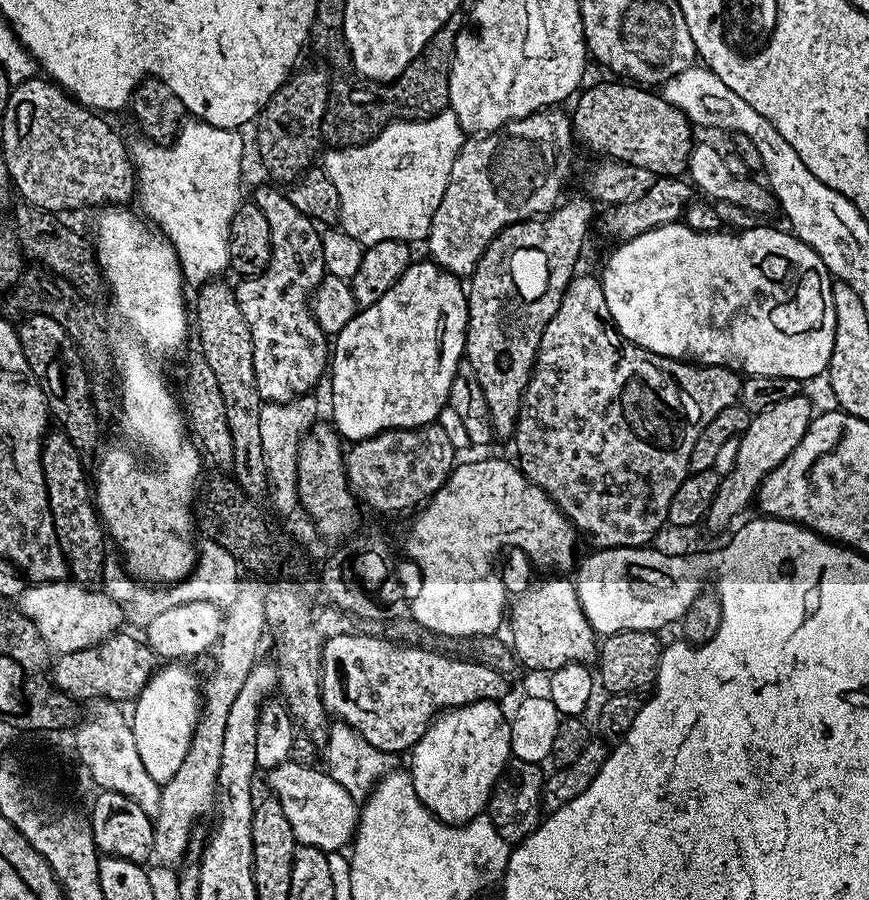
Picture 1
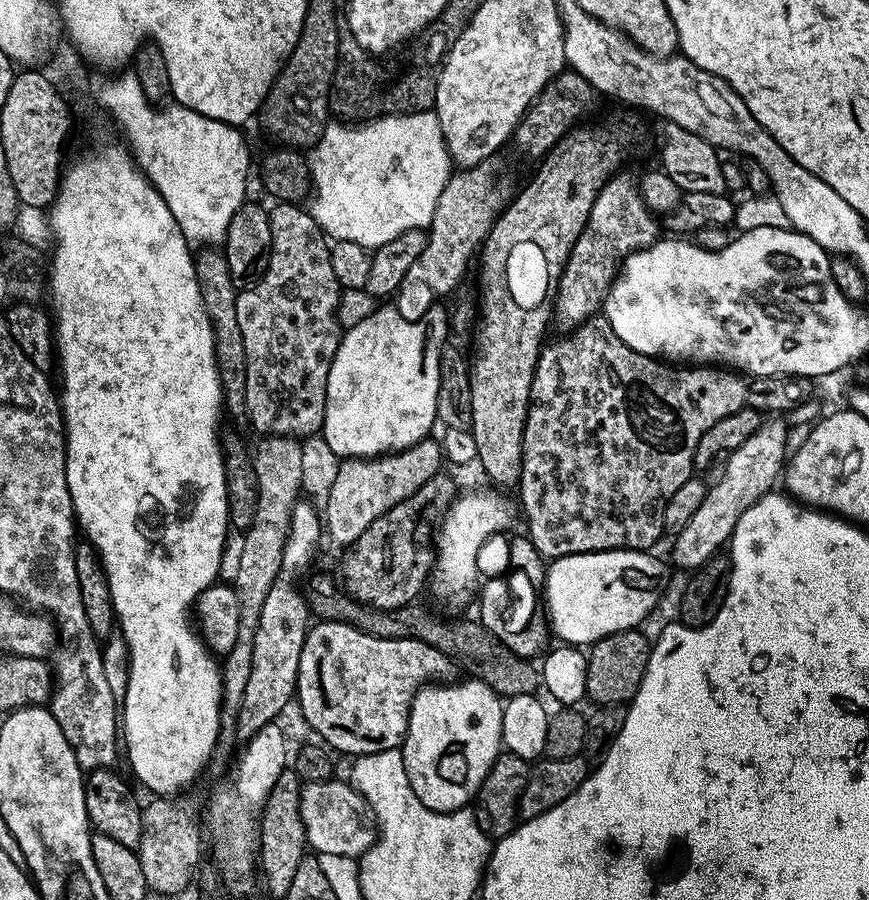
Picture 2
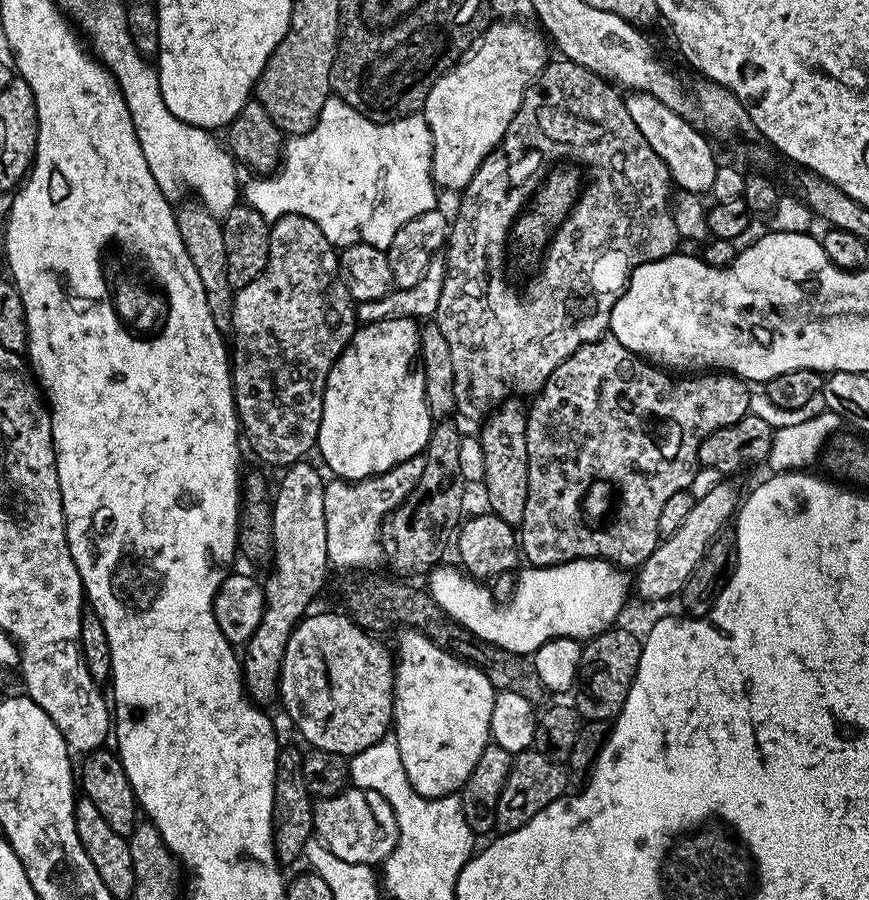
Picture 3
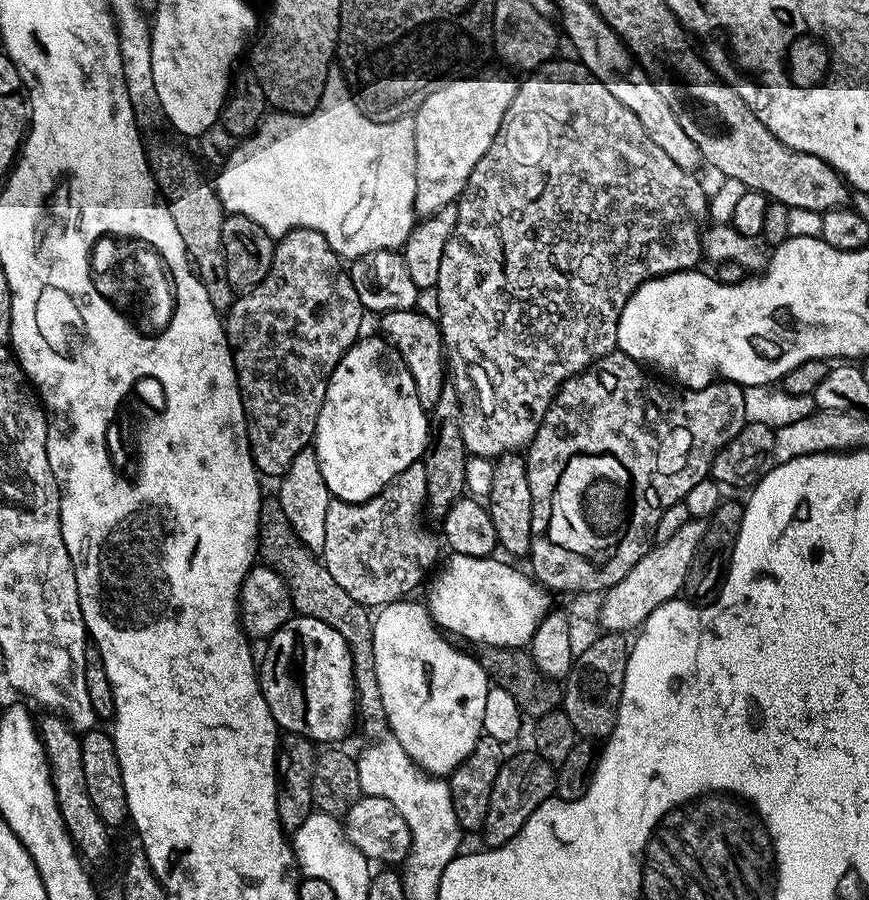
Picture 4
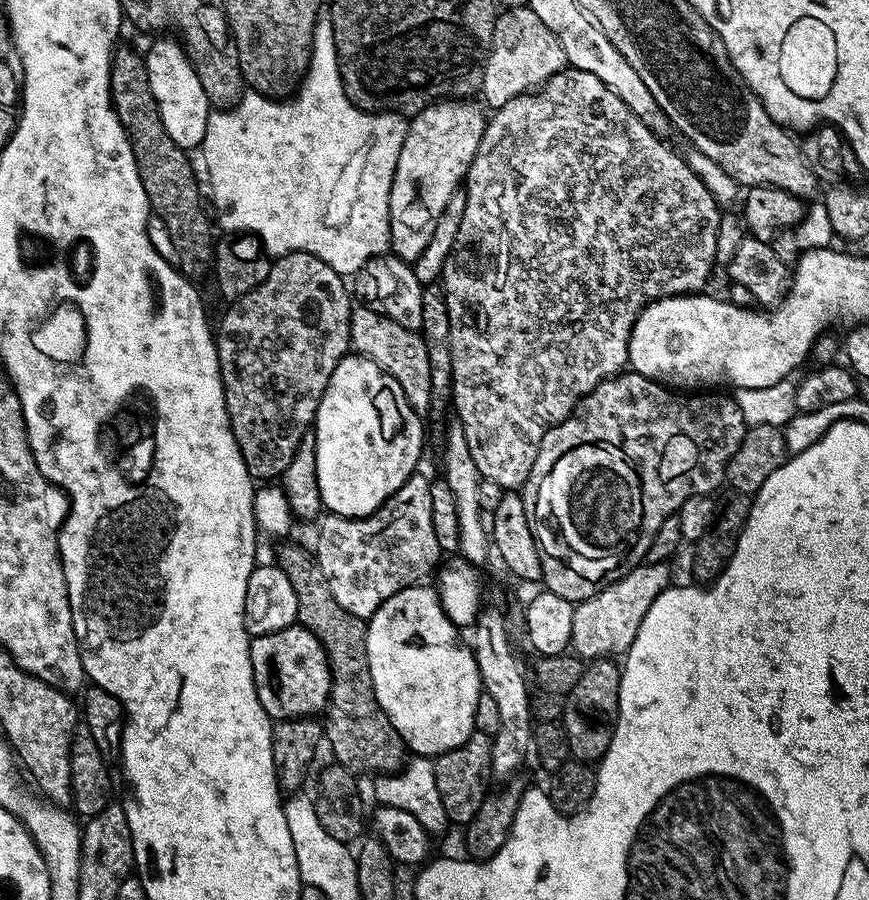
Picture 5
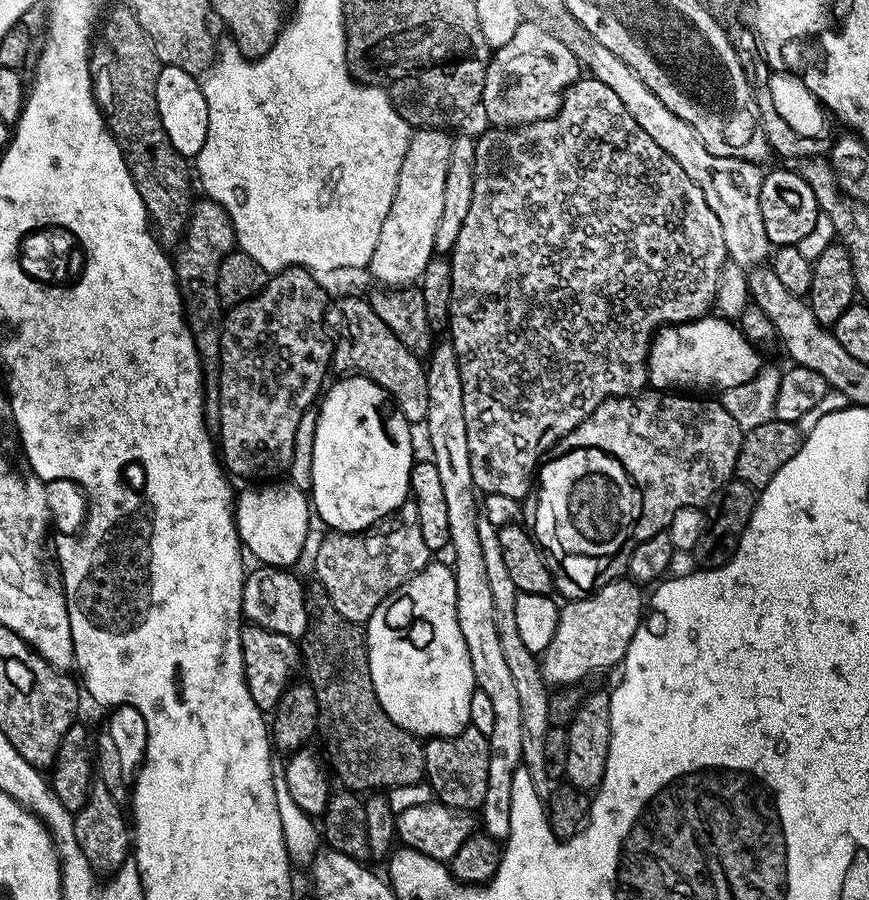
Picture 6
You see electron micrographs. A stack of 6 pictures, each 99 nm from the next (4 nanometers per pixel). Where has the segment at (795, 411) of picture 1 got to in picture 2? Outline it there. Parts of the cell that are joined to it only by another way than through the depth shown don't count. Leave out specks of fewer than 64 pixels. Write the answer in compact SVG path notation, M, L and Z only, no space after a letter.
M780 418L765 419L754 434L750 434L750 438L746 438L746 442L742 442L742 446L738 446L733 452L727 453L726 474L723 479L719 480L718 485L709 487L706 498L702 498L702 506L698 506L690 518L690 522L686 522L686 526L682 526L680 532L675 533L672 544L672 560L671 563L677 564L680 568L688 568L687 570L695 570L703 568L713 556L717 555L729 543L734 534L734 530L738 526L738 518L742 518L742 514L746 514L746 510L750 510L750 506L754 506L754 502L758 502L765 494L773 491L775 482L781 475L782 469L786 464L786 453L789 451L788 446L788 429L789 425Z

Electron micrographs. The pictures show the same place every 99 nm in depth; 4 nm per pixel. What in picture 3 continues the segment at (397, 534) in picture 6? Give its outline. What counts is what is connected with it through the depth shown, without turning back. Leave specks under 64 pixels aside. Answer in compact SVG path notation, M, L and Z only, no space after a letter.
M423 455L410 458L390 470L365 480L332 478L324 485L326 502L326 550L328 562L336 568L372 568L381 563L380 527L402 501L414 490L422 478Z

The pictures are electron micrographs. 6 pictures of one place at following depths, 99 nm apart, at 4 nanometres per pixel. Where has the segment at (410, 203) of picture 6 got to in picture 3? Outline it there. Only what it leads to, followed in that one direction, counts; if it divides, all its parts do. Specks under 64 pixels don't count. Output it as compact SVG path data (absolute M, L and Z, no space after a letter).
M492 22L483 32L480 45L478 40L464 59L458 61L446 74L442 74L438 82L434 82L422 109L423 118L432 135L432 183L440 190L463 190L470 178L474 178L480 163L504 139L508 127L512 125L512 119L521 115L520 107L523 104L525 107L526 93L533 87L534 81L543 72L544 65L550 60L550 44L545 33L539 27L531 28L528 22Z

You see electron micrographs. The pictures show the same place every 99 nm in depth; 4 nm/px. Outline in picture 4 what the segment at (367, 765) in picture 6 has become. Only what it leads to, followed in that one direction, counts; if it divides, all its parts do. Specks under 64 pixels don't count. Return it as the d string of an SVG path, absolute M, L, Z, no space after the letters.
M265 499L260 506L260 534L258 537L258 556L263 563L274 569L286 582L292 596L293 609L299 615L318 618L326 626L334 626L338 634L348 643L352 655L352 682L356 686L356 710L359 723L364 723L368 738L380 738L388 732L386 710L382 706L382 690L378 690L378 674L374 666L374 646L372 645L373 617L364 605L354 602L334 577L326 570L323 559L294 534L286 510L282 510L279 499Z

